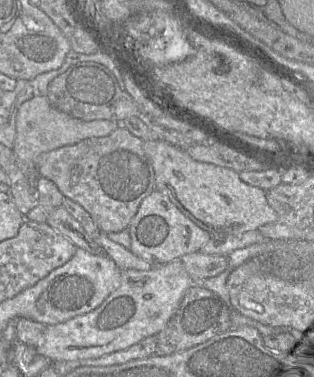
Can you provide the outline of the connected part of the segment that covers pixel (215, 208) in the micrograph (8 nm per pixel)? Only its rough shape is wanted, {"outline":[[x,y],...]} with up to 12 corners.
{"outline":[[144,141],[155,189],[211,235],[277,220],[239,173]]}

